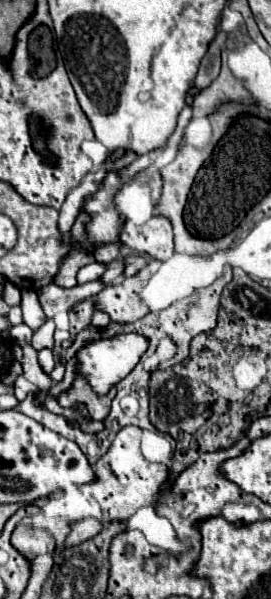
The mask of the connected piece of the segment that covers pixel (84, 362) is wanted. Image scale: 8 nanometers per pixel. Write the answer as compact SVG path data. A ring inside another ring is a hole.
M121 333L113 337L95 337L87 341L79 351L77 351L77 375L87 379L89 385L97 395L107 395L109 389L117 387L121 379L125 379L135 365L141 361L143 353L149 347L149 339L139 333Z

